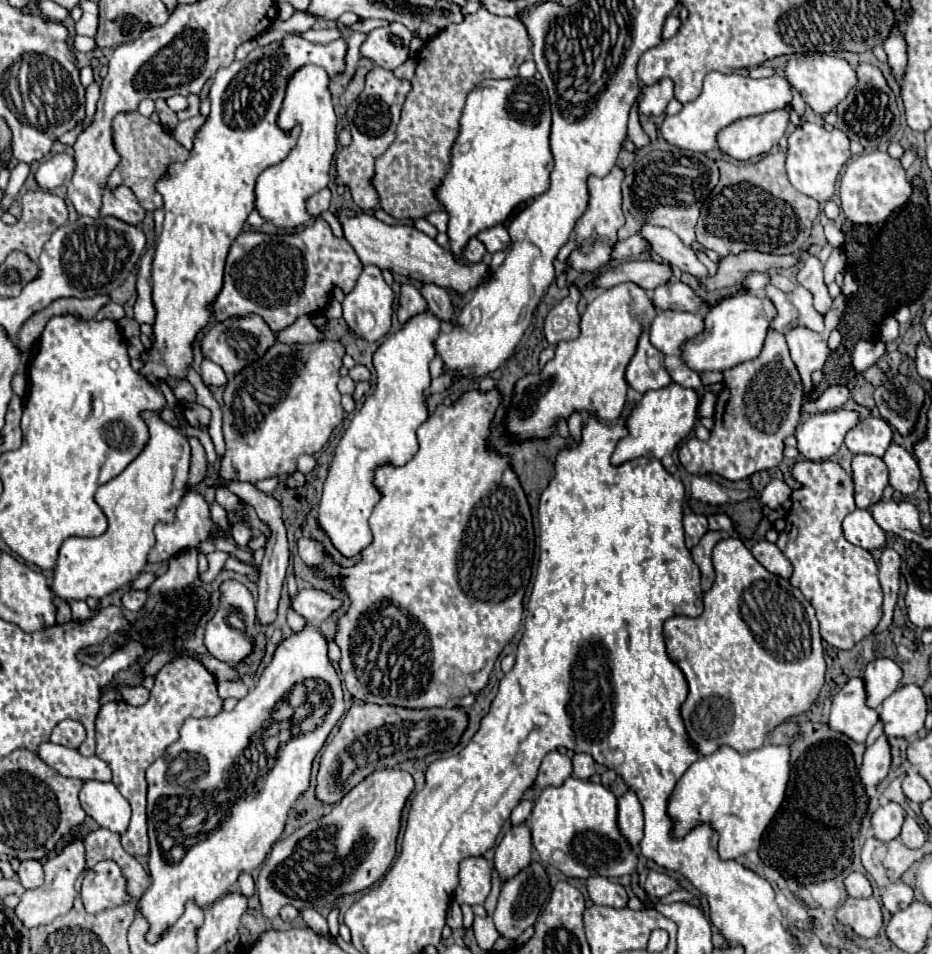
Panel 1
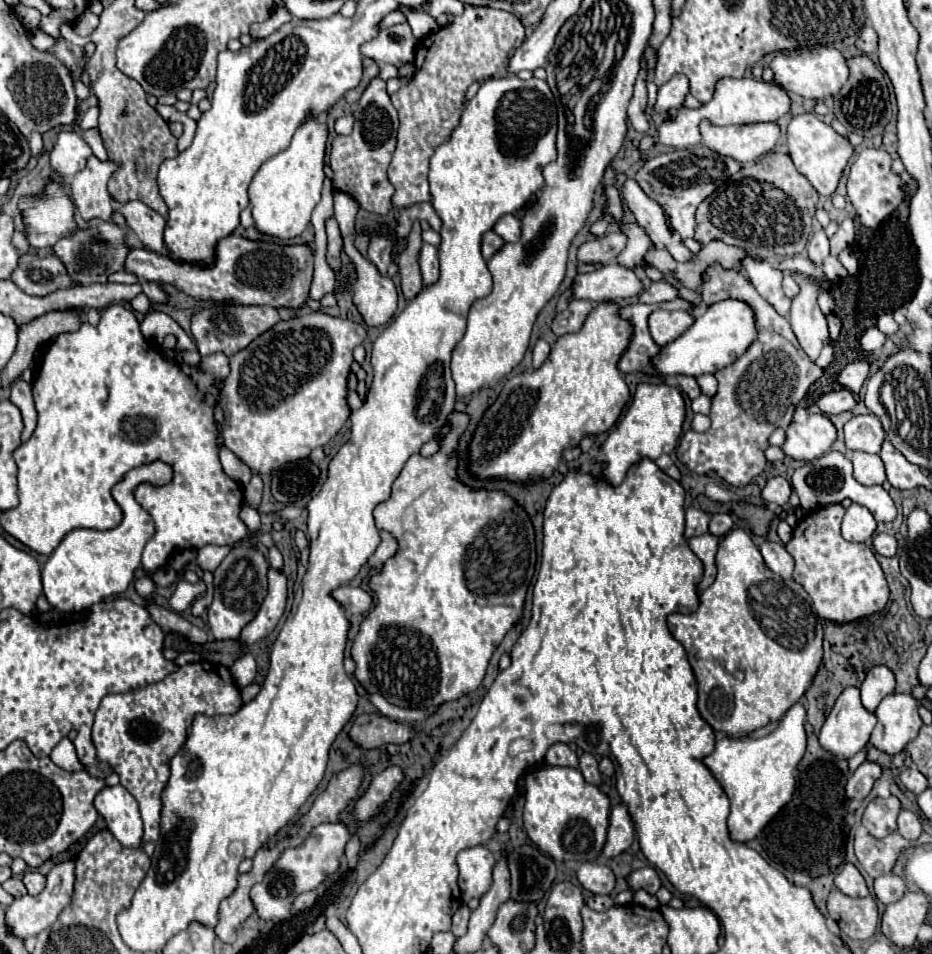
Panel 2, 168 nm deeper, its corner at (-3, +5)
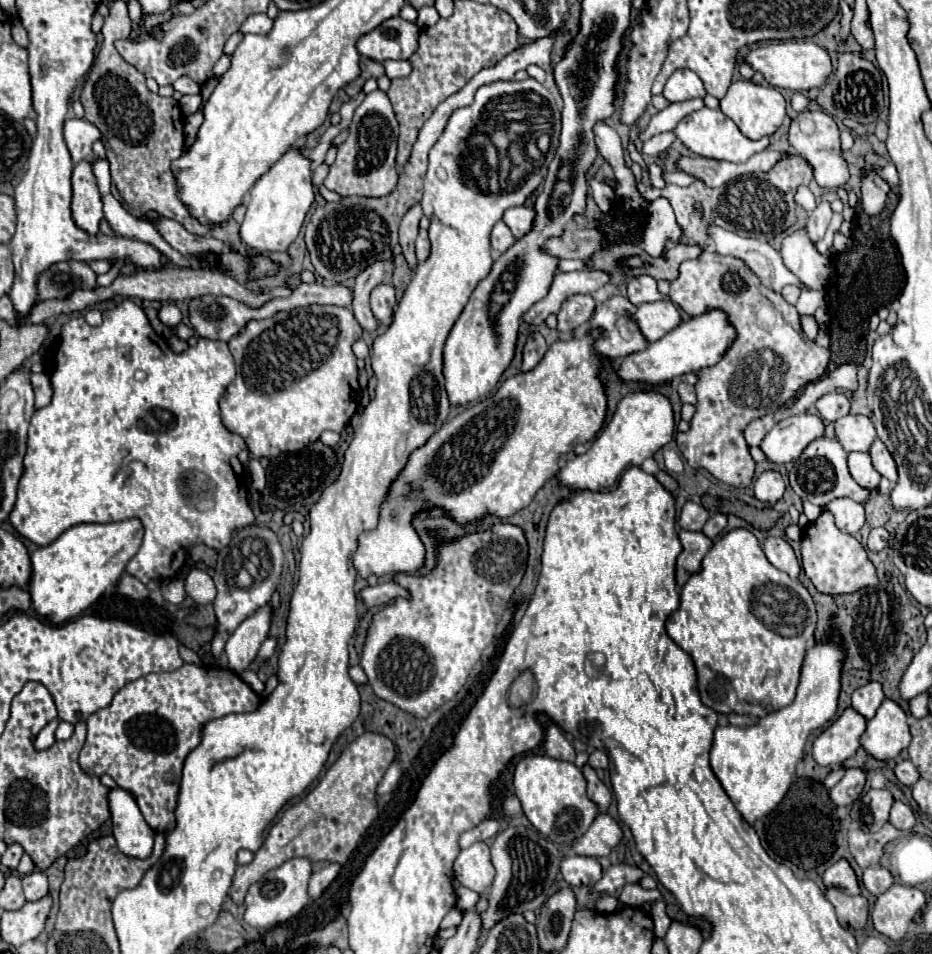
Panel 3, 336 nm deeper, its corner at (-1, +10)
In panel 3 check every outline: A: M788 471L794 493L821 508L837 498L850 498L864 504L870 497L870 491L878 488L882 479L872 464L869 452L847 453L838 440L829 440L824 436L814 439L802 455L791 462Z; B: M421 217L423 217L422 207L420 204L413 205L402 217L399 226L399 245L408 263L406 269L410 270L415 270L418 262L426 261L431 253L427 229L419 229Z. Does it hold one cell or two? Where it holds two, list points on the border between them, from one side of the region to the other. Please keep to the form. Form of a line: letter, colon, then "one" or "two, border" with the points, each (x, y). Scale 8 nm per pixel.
A: two, border (847, 453), (846, 464), (849, 474), (857, 483), (870, 490)
B: two, border (420, 229), (414, 241), (414, 253), (418, 261)

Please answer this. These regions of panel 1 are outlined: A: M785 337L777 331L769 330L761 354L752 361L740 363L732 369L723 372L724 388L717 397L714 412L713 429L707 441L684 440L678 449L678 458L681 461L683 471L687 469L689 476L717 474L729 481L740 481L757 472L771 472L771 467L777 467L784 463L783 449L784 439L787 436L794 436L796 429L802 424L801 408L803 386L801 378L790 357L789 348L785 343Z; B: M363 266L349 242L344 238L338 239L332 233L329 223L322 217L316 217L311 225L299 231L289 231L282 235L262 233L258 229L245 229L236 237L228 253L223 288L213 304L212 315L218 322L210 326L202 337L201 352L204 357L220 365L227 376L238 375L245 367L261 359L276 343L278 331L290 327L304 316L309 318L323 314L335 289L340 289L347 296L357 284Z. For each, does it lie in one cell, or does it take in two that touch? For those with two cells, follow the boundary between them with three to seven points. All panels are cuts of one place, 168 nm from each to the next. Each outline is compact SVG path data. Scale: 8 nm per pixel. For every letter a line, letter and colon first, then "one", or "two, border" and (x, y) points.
A: one
B: two, border (218, 322), (230, 317), (245, 316), (253, 313), (257, 314), (275, 334)

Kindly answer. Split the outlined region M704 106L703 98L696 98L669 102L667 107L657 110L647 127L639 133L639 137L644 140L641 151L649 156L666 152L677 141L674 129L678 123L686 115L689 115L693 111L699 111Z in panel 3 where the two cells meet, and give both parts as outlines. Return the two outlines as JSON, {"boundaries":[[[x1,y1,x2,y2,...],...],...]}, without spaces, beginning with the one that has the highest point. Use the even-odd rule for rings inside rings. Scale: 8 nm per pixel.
{"boundaries":[[[703,98,669,102,667,107,657,110,647,127,639,133,639,137,645,141,659,133,672,131,686,115,699,111,704,106]],[[674,130,659,133,659,135,654,135,654,137,645,140,641,151,649,156,659,155,660,152,666,152,666,150,676,141,677,136]]]}

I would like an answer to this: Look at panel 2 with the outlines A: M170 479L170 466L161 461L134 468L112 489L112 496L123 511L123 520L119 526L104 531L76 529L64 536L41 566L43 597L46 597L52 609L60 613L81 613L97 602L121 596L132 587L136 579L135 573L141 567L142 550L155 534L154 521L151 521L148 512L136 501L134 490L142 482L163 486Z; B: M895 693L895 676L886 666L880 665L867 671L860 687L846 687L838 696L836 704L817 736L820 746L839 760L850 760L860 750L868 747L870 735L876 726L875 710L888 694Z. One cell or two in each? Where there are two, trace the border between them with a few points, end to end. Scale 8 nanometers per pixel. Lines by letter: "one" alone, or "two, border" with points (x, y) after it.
A: one
B: two, border (859, 687), (861, 703), (874, 713)

